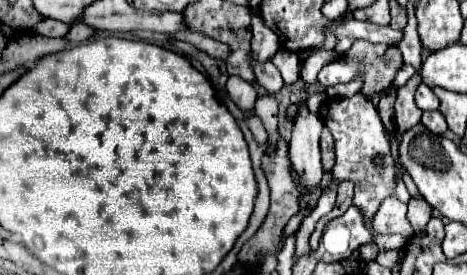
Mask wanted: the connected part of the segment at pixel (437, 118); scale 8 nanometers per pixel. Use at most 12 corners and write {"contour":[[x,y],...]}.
{"contour":[[438,110],[424,112],[422,124],[434,134],[448,130]]}

